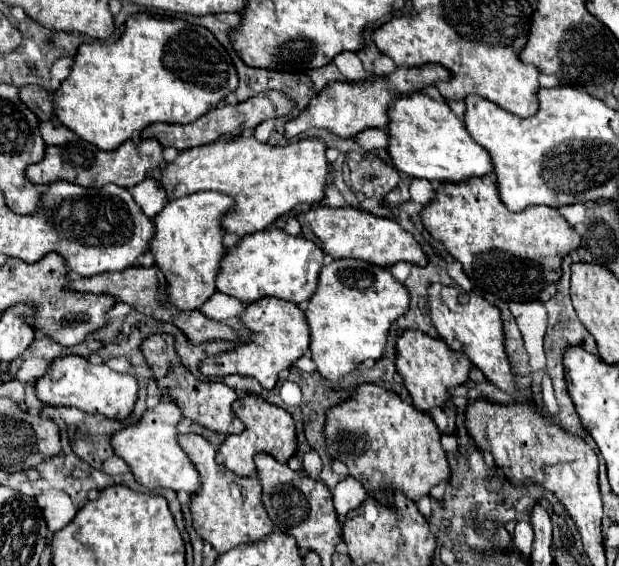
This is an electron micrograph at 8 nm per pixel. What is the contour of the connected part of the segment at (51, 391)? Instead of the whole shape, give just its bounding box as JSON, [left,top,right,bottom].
[36,355,138,421]

